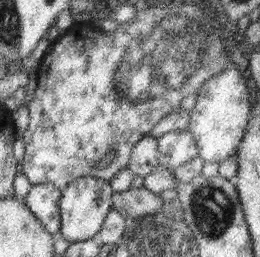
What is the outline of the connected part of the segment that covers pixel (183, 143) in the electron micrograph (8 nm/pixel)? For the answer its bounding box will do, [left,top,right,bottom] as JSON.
[157,130,199,171]

